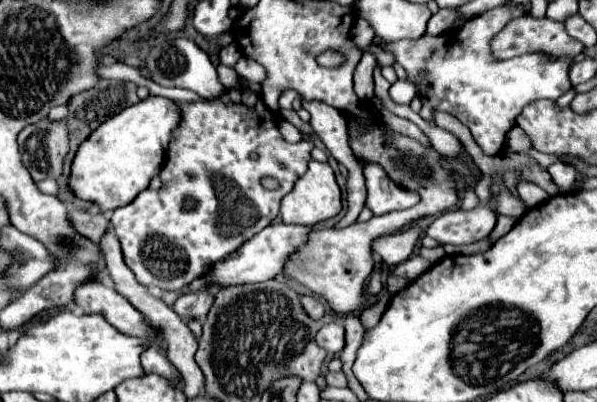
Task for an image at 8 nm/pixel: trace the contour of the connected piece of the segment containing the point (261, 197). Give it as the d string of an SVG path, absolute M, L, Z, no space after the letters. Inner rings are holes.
M239 80L239 86L227 88L227 90L225 90L223 94L219 94L217 98L201 100L201 102L181 102L181 104L177 104L177 106L179 106L181 120L179 120L177 128L175 128L173 134L171 134L169 148L167 148L167 162L163 164L163 168L161 168L161 172L159 172L163 186L161 186L159 190L147 188L147 190L139 192L133 202L129 202L127 206L121 206L121 208L113 210L113 216L111 216L111 224L113 224L115 234L117 234L117 238L119 238L119 242L121 242L121 248L123 248L125 264L133 270L133 274L137 276L137 280L139 280L141 284L145 284L145 286L149 286L149 288L161 288L161 290L181 290L185 284L189 284L189 282L197 280L199 276L203 276L203 274L207 272L207 266L211 266L211 264L217 262L217 260L227 258L231 252L235 252L235 248L239 248L243 242L247 242L247 240L253 238L257 232L261 232L265 226L269 226L269 224L277 218L277 214L279 214L279 202L281 202L281 198L283 198L285 194L289 194L291 188L293 188L293 184L295 184L295 180L299 180L299 178L307 172L307 166L309 166L309 162L311 162L311 150L315 148L315 144L309 142L309 140L303 140L303 142L297 142L297 144L289 144L289 142L281 136L281 132L279 132L279 126L277 126L279 120L277 120L277 116L263 104L261 94L255 92L255 90L251 90L249 86L241 84L241 80ZM267 176L271 176L271 178L275 178L275 180L279 182L279 188L277 188L277 190L267 190L267 188L261 184L261 180L267 178ZM185 196L191 196L191 198L197 200L195 210L191 210L191 212L183 212L183 210L181 210L181 200L183 200Z

